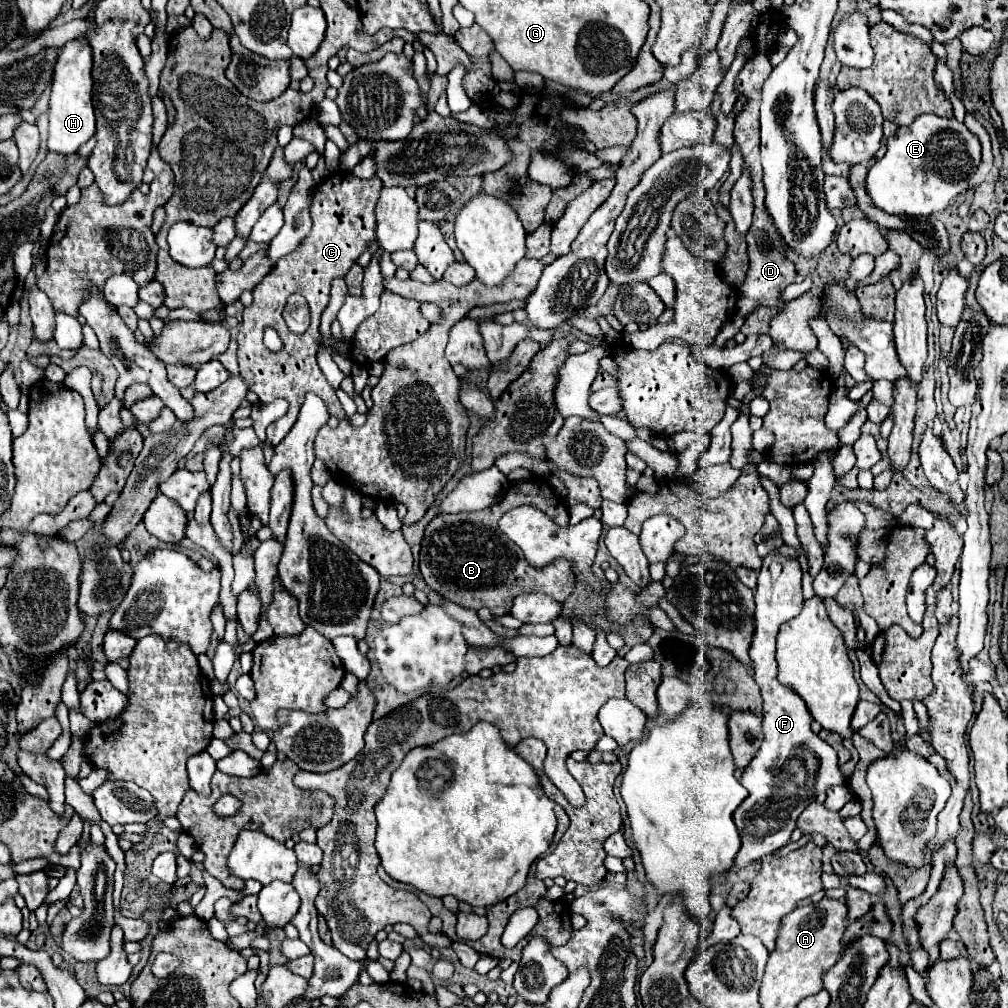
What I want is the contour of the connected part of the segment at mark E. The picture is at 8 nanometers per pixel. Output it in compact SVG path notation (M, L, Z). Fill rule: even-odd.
M920 115L908 127L898 127L896 135L892 135L886 143L886 155L878 159L866 177L866 193L878 209L884 209L890 215L932 215L936 211L944 211L956 197L960 197L966 189L966 177L970 179L976 173L980 163L980 141L972 135L964 123L956 119L944 119L936 115Z

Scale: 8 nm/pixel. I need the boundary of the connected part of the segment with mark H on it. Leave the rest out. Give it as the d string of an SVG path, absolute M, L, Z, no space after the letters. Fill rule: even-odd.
M86 39L68 41L58 57L54 79L52 79L52 93L48 103L48 143L46 149L52 153L74 155L80 145L84 145L96 133L94 121L94 107L92 107L92 51L88 49Z

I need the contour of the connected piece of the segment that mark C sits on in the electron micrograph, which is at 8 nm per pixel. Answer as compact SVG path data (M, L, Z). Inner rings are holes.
M338 171L338 173L332 173L328 175L316 189L314 193L314 199L310 203L310 219L312 219L312 229L308 233L308 237L284 259L280 259L276 263L276 267L262 279L260 285L256 285L254 289L254 301L252 305L248 305L244 309L244 321L242 321L242 327L240 327L240 333L238 333L238 363L240 363L240 373L244 377L248 377L248 381L252 381L252 391L260 397L260 399L286 399L290 403L290 409L284 417L280 417L278 421L274 421L268 429L266 429L266 435L268 435L268 441L272 445L278 445L286 435L288 431L292 429L292 425L296 423L296 417L298 417L298 411L300 411L300 405L304 403L304 395L308 391L314 391L314 393L320 393L324 397L324 401L328 401L328 409L330 409L330 415L338 417L338 419L344 419L344 409L340 405L340 401L336 396L336 392L333 387L328 383L324 374L318 367L316 351L320 347L320 341L322 341L322 335L320 335L320 315L322 315L324 309L326 309L326 303L328 303L328 291L330 291L330 283L332 279L336 277L344 277L358 259L358 254L361 254L366 247L370 247L374 241L376 241L376 219L374 219L374 205L376 205L376 197L380 195L380 189L382 189L382 181L378 177L372 177L372 179L360 179L348 171ZM292 293L300 293L308 299L308 305L310 305L310 317L312 317L312 323L310 327L302 333L302 335L296 335L288 329L288 325L284 323L284 317L282 317L282 311L284 311L284 303L286 299L292 295ZM264 327L274 327L278 331L278 335L282 337L284 341L284 347L282 351L278 353L272 353L264 347L262 343L262 331Z

